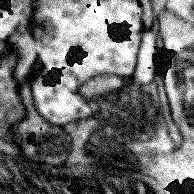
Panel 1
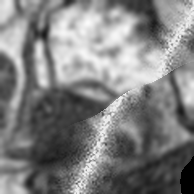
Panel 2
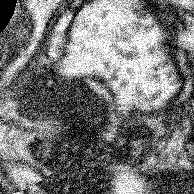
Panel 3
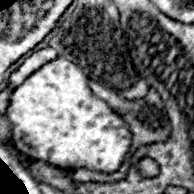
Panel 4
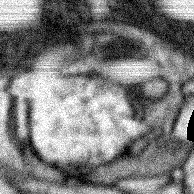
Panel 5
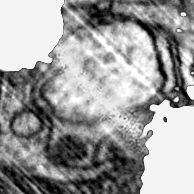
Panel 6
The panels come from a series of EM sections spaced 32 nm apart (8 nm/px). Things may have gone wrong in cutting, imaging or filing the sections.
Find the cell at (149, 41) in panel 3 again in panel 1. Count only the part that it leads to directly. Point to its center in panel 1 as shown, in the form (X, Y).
(78, 32)

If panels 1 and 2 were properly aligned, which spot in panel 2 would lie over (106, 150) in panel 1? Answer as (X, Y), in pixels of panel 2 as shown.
(74, 141)

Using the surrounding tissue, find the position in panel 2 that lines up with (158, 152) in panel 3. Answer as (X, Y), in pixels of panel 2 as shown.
(157, 136)

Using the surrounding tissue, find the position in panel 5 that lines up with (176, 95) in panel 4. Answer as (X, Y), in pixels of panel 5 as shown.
(121, 18)

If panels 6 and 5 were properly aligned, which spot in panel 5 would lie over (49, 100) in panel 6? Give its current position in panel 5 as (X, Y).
(127, 105)

